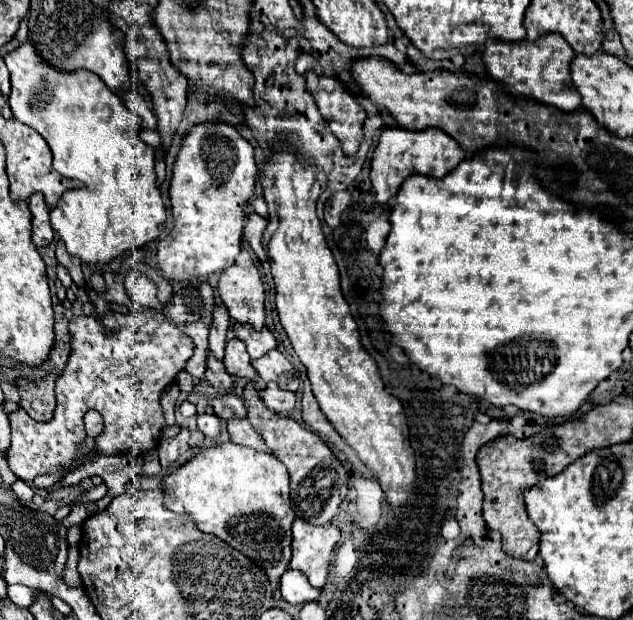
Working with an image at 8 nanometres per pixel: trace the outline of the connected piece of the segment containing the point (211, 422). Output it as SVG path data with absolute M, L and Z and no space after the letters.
M199 414L197 416L197 426L199 426L199 430L207 436L207 438L211 438L211 440L215 440L217 436L219 436L219 428L221 428L221 420L215 416L215 414Z

